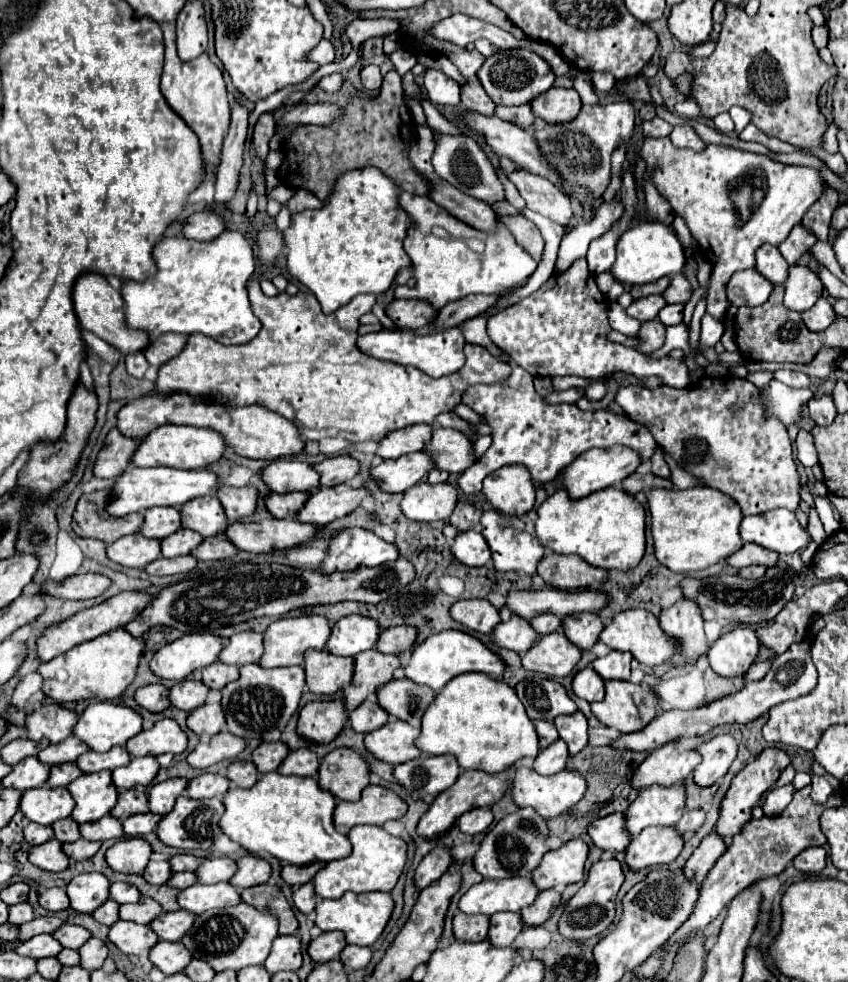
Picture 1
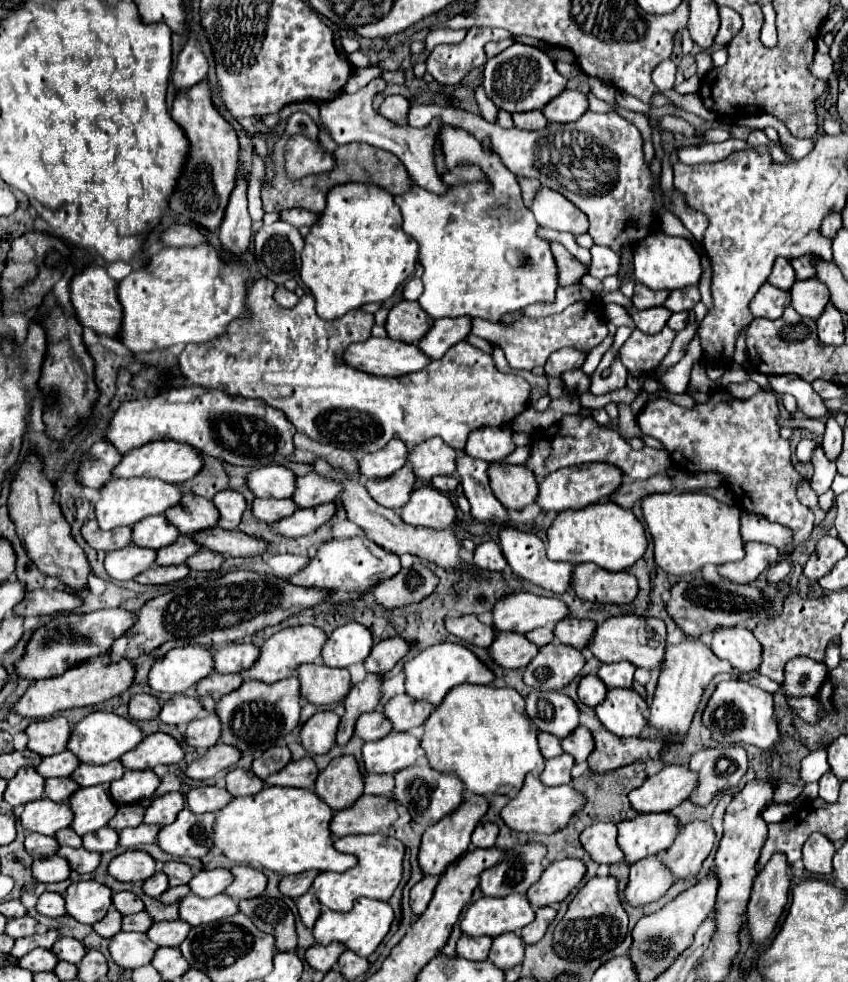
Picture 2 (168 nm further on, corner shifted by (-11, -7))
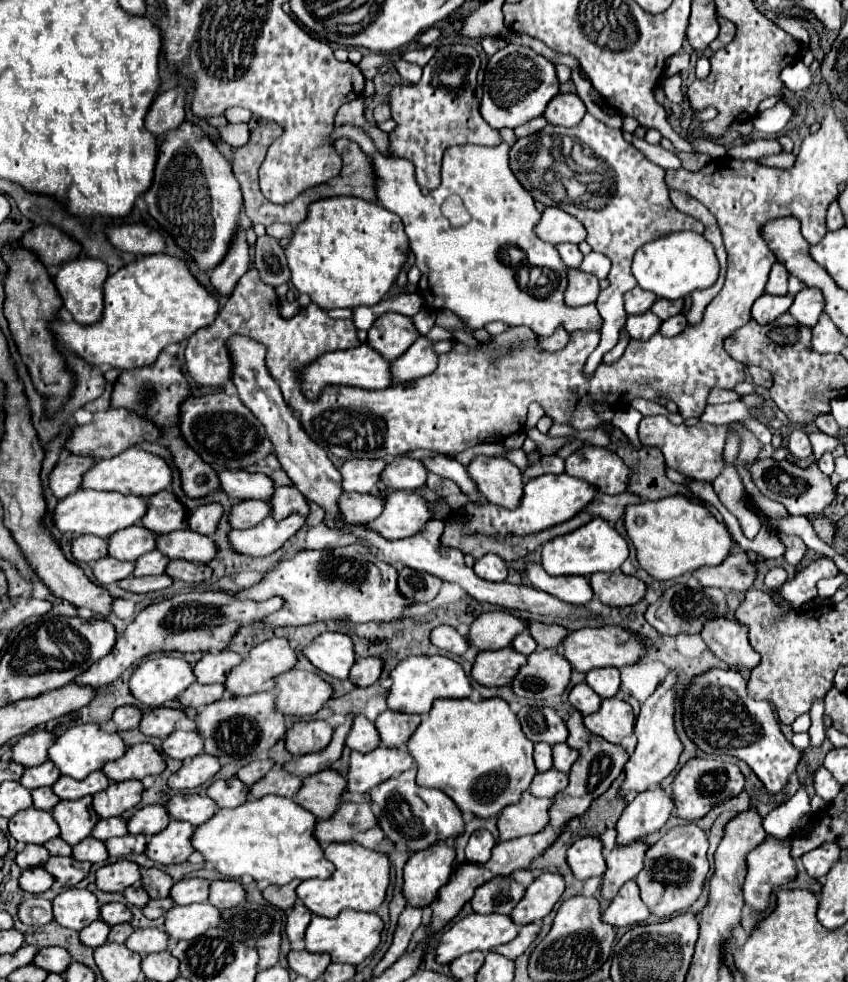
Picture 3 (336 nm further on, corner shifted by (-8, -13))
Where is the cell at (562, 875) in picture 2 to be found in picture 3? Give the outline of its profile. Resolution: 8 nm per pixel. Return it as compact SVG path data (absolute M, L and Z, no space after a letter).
M542 873L526 889L522 901L512 909L510 919L520 927L540 921L552 911L562 893L564 893L564 879L558 873Z

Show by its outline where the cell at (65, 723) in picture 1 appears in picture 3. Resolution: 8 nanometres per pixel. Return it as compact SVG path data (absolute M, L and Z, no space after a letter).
M50 731L28 733L12 745L12 761L24 767L36 767L48 761L48 749L54 743L54 735Z

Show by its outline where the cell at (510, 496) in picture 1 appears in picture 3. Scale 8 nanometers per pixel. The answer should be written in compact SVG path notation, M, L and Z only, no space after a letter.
M476 455L466 471L488 501L506 509L518 507L524 481L522 471L514 463L504 457Z

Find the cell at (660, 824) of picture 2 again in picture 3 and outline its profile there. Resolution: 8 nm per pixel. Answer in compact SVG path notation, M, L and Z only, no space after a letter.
M614 829L604 831L600 839L604 845L604 859L606 859L606 871L602 875L602 897L612 901L618 889L626 881L638 875L648 847L644 843L632 843L630 847L618 847L618 843L614 843L616 839Z

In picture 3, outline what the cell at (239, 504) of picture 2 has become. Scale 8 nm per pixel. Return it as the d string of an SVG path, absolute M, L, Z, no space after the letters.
M210 503L210 505L202 505L194 509L186 521L188 521L190 531L212 535L216 531L216 523L220 517L222 517L222 507L218 503Z

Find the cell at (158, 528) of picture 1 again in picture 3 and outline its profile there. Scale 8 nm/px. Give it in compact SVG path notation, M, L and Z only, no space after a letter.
M132 525L108 537L108 555L120 561L136 561L144 553L154 551L154 533L142 525Z

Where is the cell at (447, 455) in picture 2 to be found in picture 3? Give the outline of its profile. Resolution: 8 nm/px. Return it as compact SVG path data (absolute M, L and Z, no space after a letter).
M396 457L392 459L382 475L380 481L388 487L388 489L406 489L406 491L416 491L420 487L424 487L426 483L426 469L422 467L422 463L418 463L418 459L408 459L408 457Z

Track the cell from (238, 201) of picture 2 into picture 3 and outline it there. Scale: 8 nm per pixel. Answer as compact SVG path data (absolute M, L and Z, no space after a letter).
M238 229L234 243L228 251L228 257L210 273L210 281L212 287L220 293L220 295L232 295L236 283L240 281L240 277L248 271L248 245L246 245L246 233L244 229Z

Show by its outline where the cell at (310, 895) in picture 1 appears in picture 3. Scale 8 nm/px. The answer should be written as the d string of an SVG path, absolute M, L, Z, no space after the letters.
M296 901L294 909L290 911L288 921L286 921L286 935L288 935L290 943L294 943L294 941L304 937L304 931L306 931L306 927L310 923L310 917L312 917L312 913L304 907L304 903Z

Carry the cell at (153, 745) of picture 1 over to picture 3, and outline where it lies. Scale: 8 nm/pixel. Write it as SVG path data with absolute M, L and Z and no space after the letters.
M140 743L128 747L120 759L106 763L102 767L102 773L112 783L118 783L128 779L144 779L146 775L160 775L164 767L166 763L162 755L150 743Z

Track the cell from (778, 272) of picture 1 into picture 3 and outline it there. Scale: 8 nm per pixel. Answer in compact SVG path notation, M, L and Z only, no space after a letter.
M780 263L772 265L768 283L766 283L768 295L786 295L788 293L788 271Z

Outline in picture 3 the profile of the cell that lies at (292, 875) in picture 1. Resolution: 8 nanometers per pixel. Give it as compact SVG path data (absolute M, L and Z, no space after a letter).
M296 879L296 881L288 883L288 885L282 885L282 887L270 885L270 887L266 887L266 889L262 891L262 897L264 897L270 905L274 905L274 907L278 907L278 909L282 909L282 911L292 909L294 903L296 903L296 887L298 887L298 883L300 883L300 881Z

